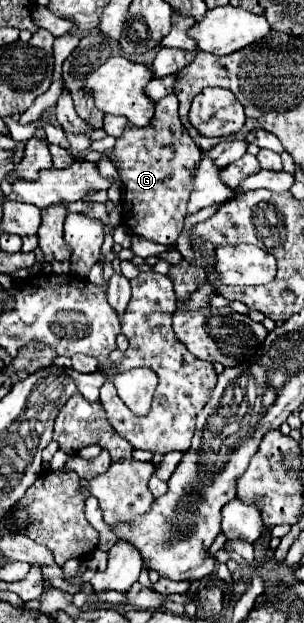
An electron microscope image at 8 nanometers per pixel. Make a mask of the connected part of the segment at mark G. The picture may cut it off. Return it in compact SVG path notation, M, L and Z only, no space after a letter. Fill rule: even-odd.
M176 94L164 96L156 102L156 114L150 126L138 128L126 124L122 136L116 140L114 156L118 158L118 176L124 182L122 222L132 234L152 242L170 246L182 232L187 203L193 190L194 168L203 157L178 118Z

